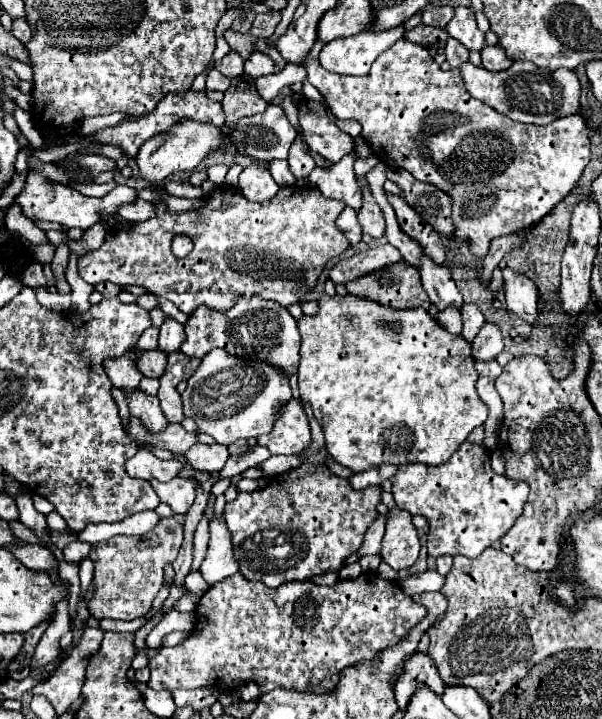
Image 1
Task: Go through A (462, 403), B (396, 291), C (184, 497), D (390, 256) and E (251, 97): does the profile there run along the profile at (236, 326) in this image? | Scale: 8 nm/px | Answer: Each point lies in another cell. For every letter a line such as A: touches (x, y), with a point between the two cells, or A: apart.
A: touches (299, 348)
B: apart
C: apart
D: apart
E: apart

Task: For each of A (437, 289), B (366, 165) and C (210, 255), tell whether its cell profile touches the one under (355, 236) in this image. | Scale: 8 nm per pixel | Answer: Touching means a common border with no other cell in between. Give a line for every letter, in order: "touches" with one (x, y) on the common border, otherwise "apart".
A: apart
B: apart
C: touches (340, 228)

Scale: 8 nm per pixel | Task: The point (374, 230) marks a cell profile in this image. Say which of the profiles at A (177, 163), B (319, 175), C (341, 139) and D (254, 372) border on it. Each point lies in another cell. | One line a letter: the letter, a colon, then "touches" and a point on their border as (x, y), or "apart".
A: apart
B: touches (360, 191)
C: apart
D: apart

